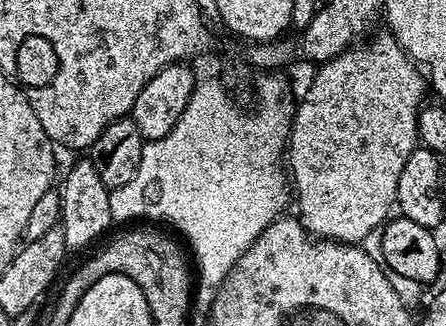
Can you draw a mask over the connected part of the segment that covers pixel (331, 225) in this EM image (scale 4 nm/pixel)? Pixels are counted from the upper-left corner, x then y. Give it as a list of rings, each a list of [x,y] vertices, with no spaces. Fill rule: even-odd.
[[[383,31],[379,37],[374,37],[370,42],[367,43],[363,49],[358,49],[359,47],[351,47],[345,49],[340,55],[333,57],[331,61],[323,61],[317,66],[318,74],[310,81],[310,86],[306,89],[306,94],[302,97],[302,102],[297,102],[294,116],[290,122],[290,139],[288,142],[288,173],[292,178],[292,189],[296,194],[296,201],[298,197],[298,209],[297,212],[300,214],[300,220],[303,225],[306,226],[306,229],[311,233],[311,235],[319,239],[329,239],[332,241],[345,241],[347,243],[361,243],[365,237],[369,237],[371,233],[375,232],[391,216],[392,210],[395,208],[398,196],[396,195],[396,183],[400,183],[400,171],[404,171],[404,163],[408,163],[408,155],[412,155],[412,151],[416,148],[419,148],[420,142],[418,139],[418,110],[422,108],[424,104],[424,98],[422,96],[425,93],[428,93],[428,81],[424,76],[423,70],[419,66],[414,64],[414,60],[409,57],[406,52],[402,49],[402,44],[394,38],[393,33],[389,31]]]

